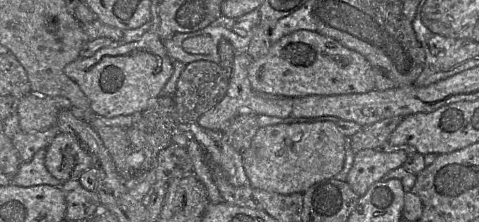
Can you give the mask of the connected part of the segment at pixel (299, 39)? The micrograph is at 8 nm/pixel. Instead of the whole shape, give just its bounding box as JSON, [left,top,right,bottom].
[248,30,375,97]

